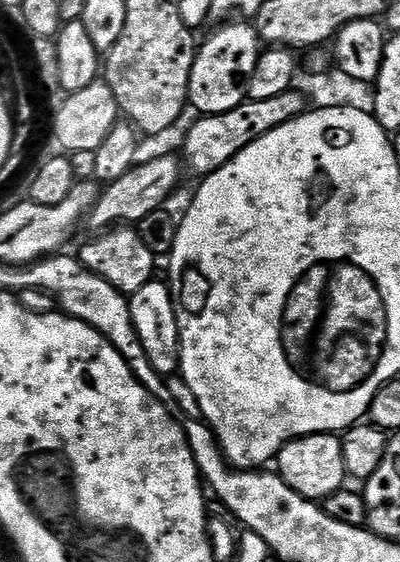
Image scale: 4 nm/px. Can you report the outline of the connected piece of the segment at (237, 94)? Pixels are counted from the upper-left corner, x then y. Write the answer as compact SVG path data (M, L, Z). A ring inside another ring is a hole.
M231 21L215 26L206 40L201 40L197 48L192 73L190 74L191 108L198 110L199 116L228 113L236 105L245 103L248 98L248 85L252 73L256 73L256 61L260 54L258 32L249 22Z

